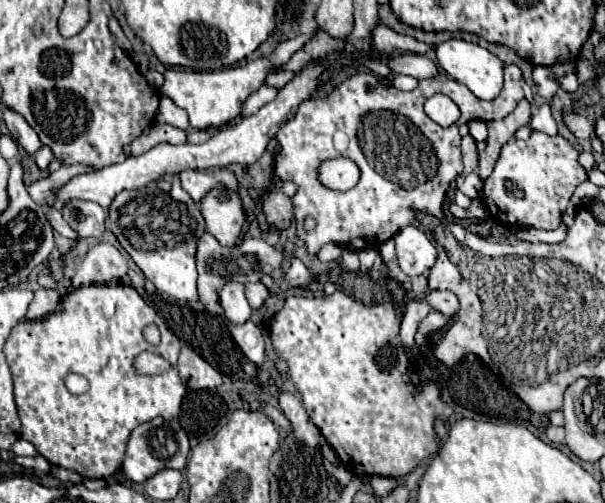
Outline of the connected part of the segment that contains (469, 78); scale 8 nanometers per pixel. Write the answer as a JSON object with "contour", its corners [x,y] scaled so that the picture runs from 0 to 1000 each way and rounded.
{"contour":[[[740,78],[734,85],[727,85],[721,93],[721,113],[724,113],[724,125],[731,129],[731,137],[747,149],[754,161],[767,165],[790,197],[820,197],[830,181],[830,121],[813,109],[807,97],[787,89],[787,85],[774,85],[774,82],[764,82],[764,78]]]}

